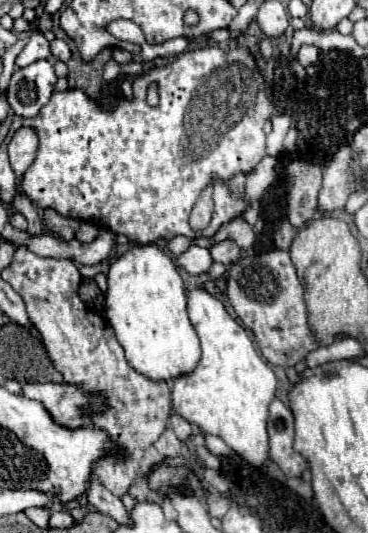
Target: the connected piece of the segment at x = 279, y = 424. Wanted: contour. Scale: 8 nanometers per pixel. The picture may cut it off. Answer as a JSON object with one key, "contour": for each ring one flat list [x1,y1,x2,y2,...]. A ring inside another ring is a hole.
{"contour":[[273,399,269,405,269,457,281,467,287,477,299,477,307,469,307,461,293,449,293,413,289,405]]}

